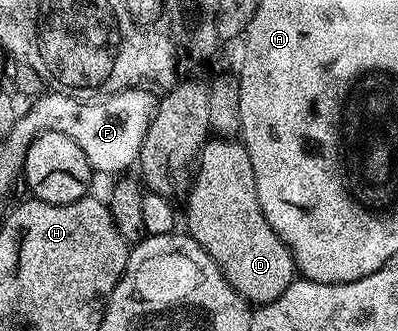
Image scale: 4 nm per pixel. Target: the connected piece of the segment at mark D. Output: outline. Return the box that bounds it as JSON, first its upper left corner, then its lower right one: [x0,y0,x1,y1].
[186,137,297,305]

